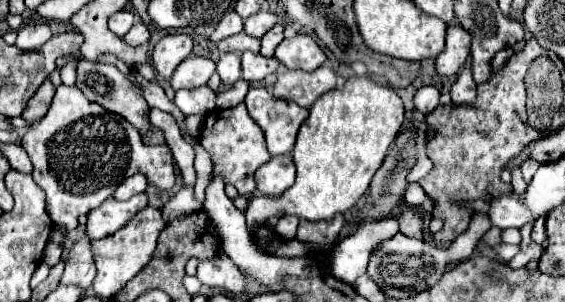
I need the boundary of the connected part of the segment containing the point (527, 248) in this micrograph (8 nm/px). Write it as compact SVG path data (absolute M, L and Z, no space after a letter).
M531 221L521 227L521 235L523 235L521 253L509 261L509 266L513 269L525 267L529 261L539 259L543 253L543 247L531 239L531 229L533 229Z

